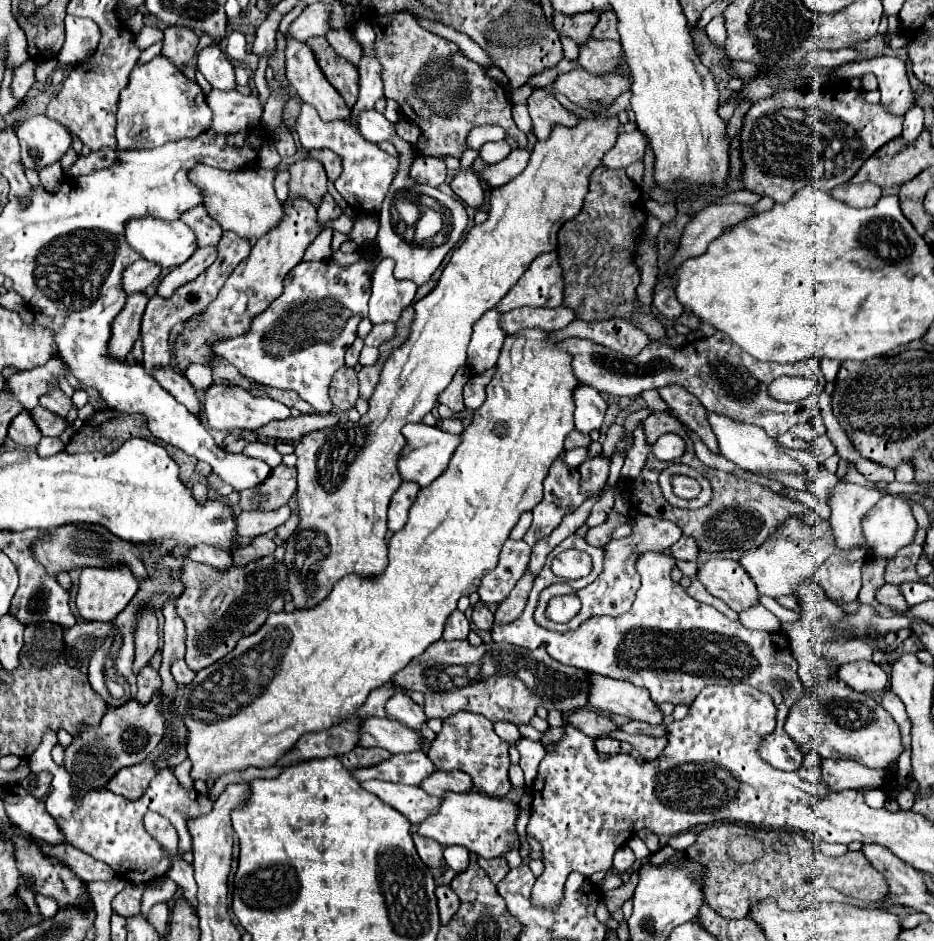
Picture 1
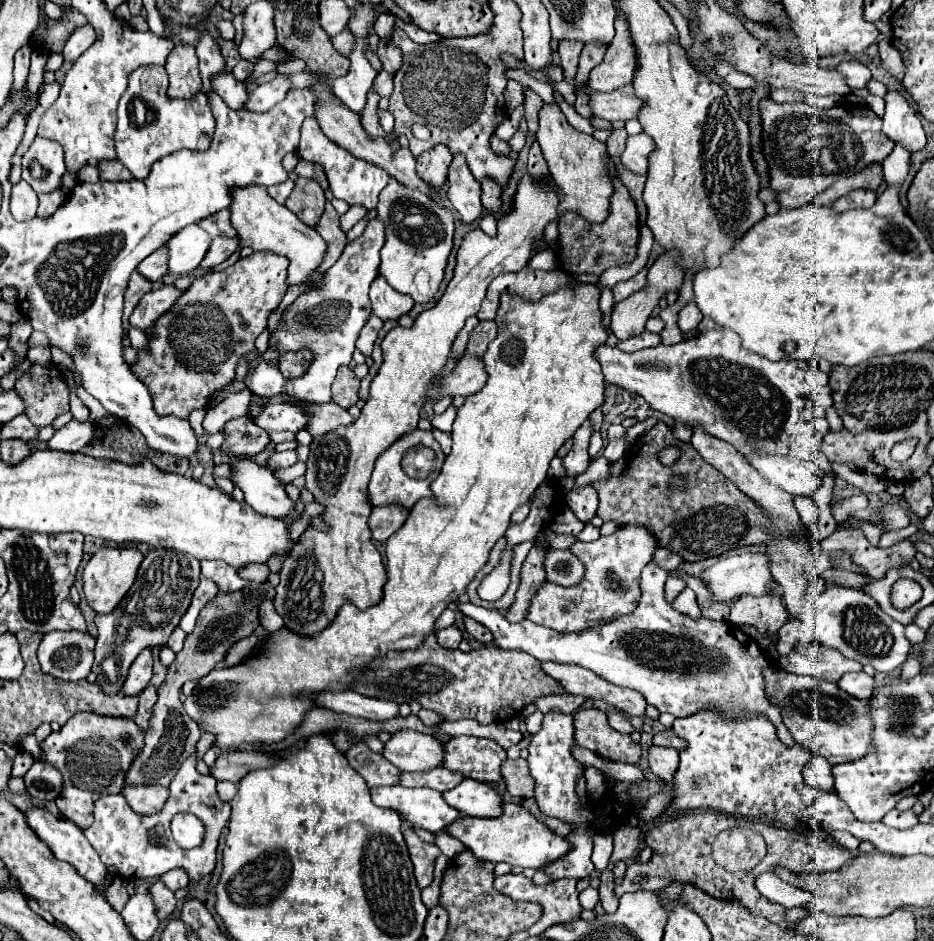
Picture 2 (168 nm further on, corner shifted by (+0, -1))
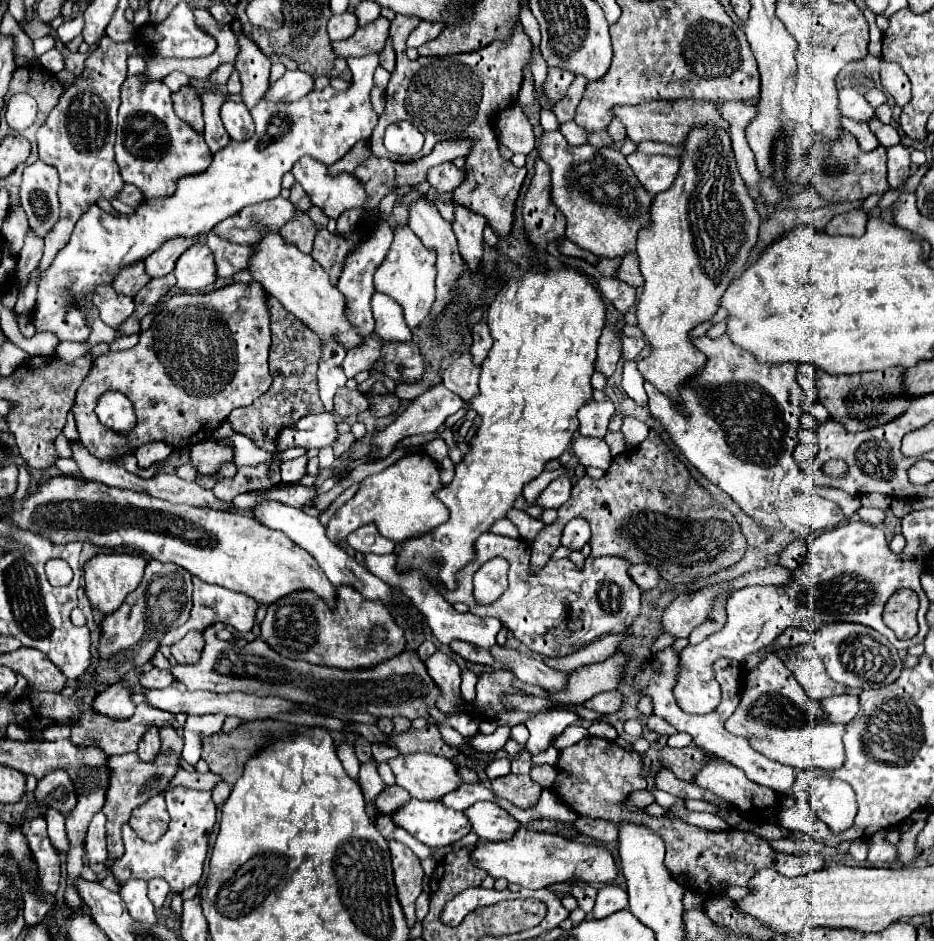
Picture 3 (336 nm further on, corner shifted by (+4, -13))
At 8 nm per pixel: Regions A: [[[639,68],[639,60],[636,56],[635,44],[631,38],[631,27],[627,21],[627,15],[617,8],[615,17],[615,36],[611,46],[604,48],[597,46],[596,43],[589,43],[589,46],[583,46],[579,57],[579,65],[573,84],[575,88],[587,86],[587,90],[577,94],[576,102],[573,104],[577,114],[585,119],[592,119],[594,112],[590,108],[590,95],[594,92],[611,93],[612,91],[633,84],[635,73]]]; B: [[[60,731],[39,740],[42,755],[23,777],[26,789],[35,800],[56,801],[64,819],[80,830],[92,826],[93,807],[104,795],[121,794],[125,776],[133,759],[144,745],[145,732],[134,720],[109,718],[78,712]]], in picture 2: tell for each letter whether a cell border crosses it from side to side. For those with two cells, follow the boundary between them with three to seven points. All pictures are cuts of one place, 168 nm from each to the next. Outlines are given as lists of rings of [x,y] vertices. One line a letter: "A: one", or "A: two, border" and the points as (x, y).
A: two, border (606, 48), (602, 59), (588, 74), (587, 85)
B: two, border (39, 761), (49, 762), (62, 775), (62, 790), (55, 800)

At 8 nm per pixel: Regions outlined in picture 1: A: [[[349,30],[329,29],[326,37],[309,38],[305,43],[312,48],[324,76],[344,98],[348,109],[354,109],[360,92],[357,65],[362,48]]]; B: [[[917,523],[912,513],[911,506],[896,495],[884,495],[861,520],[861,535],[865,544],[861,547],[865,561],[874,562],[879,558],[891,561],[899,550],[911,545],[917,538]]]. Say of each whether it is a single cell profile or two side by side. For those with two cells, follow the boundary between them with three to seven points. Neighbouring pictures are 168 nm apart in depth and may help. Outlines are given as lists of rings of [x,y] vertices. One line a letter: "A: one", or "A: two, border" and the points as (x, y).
A: two, border (326, 37), (326, 41), (339, 55), (345, 57), (356, 66)
B: one

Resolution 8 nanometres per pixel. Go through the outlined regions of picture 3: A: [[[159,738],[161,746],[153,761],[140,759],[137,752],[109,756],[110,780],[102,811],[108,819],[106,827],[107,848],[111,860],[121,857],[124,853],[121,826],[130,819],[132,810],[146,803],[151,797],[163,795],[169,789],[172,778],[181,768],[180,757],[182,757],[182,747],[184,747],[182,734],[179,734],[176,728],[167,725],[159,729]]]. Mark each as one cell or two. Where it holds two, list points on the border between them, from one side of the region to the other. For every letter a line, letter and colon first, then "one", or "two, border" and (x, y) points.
A: one

